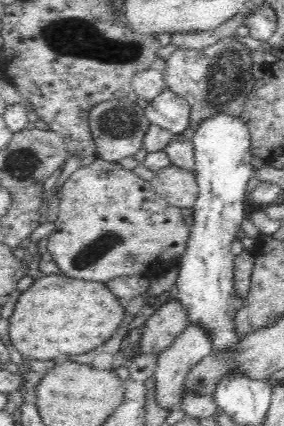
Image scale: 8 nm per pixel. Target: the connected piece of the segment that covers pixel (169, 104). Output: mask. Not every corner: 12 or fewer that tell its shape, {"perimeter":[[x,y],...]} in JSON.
{"perimeter":[[170,87],[145,108],[149,124],[180,134],[190,105]]}

